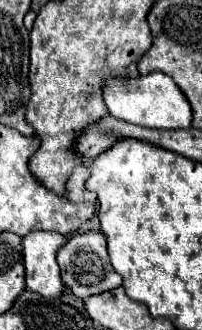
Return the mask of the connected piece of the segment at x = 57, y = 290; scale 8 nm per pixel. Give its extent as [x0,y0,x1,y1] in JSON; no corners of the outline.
[22,231,64,299]

